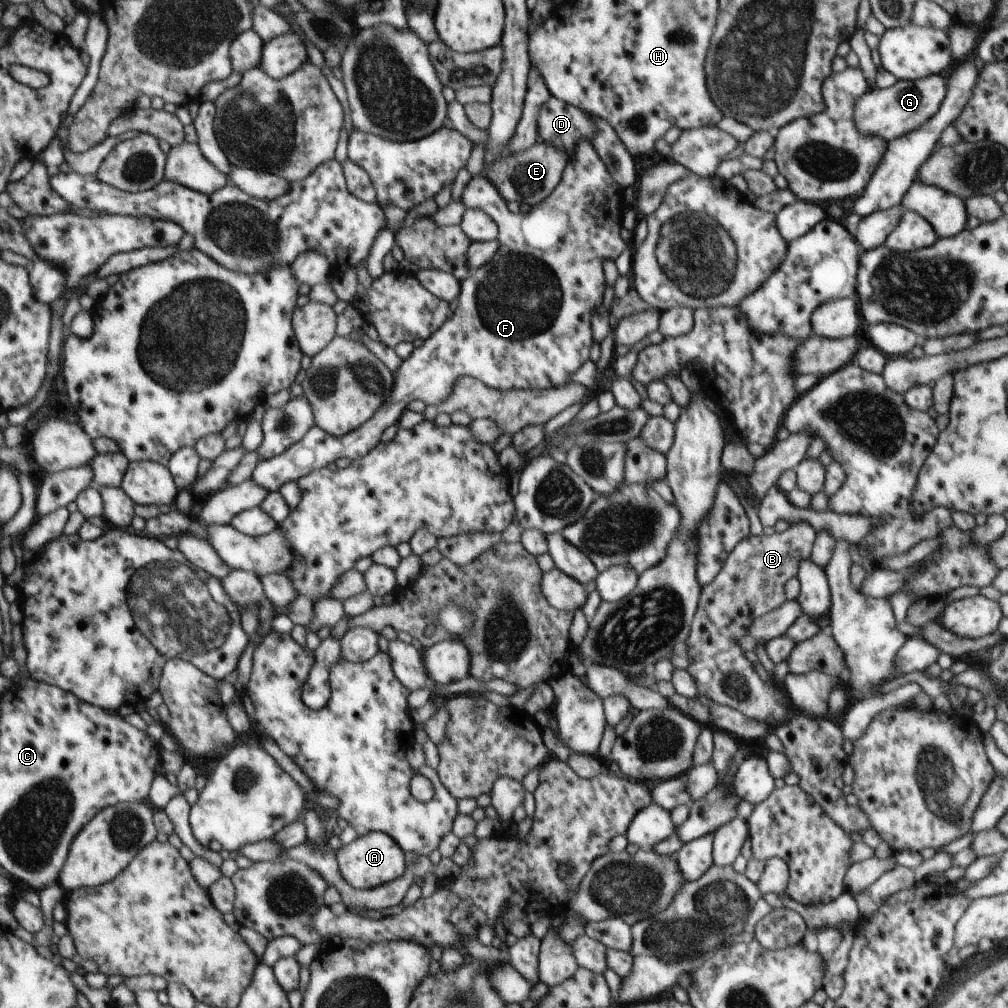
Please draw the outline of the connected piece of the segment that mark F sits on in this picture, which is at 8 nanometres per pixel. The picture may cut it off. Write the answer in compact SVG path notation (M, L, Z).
M585 139L577 144L575 155L567 162L562 180L554 192L540 204L534 205L528 214L511 212L505 198L484 174L472 176L462 192L461 201L467 208L487 212L496 221L499 228L498 252L490 262L475 269L468 279L461 281L456 311L436 332L417 343L412 354L402 361L393 373L393 385L386 402L367 421L341 437L329 435L314 426L300 442L282 454L259 461L250 479L265 491L279 491L288 481L296 483L299 478L328 466L330 462L336 462L338 458L355 461L366 456L380 442L382 432L398 422L412 401L439 406L452 392L456 379L464 375L473 376L489 387L500 390L542 390L566 384L569 376L590 358L590 347L594 342L591 318L595 308L603 302L607 287L602 264L608 258L615 260L627 248L620 237L622 216L627 207L622 188L613 182L592 144Z

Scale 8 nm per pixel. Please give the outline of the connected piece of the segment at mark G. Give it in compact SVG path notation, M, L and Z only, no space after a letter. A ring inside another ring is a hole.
M940 75L915 81L897 81L885 89L874 87L855 100L856 128L865 137L880 137L890 143L924 126L938 112L946 93L947 85Z

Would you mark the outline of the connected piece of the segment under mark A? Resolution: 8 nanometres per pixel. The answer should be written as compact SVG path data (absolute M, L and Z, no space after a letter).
M368 831L335 852L340 874L355 889L371 889L392 882L405 873L405 852L396 841L382 831Z

